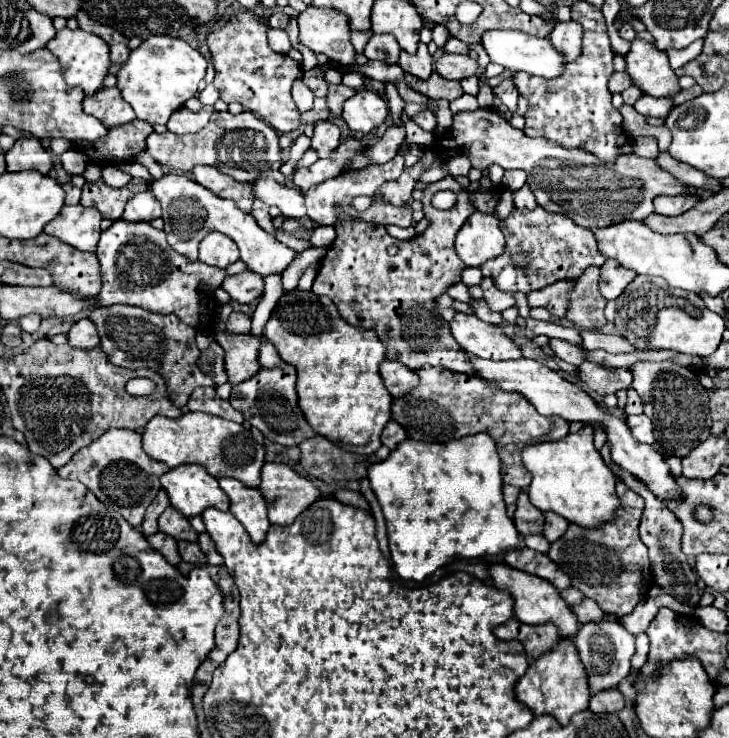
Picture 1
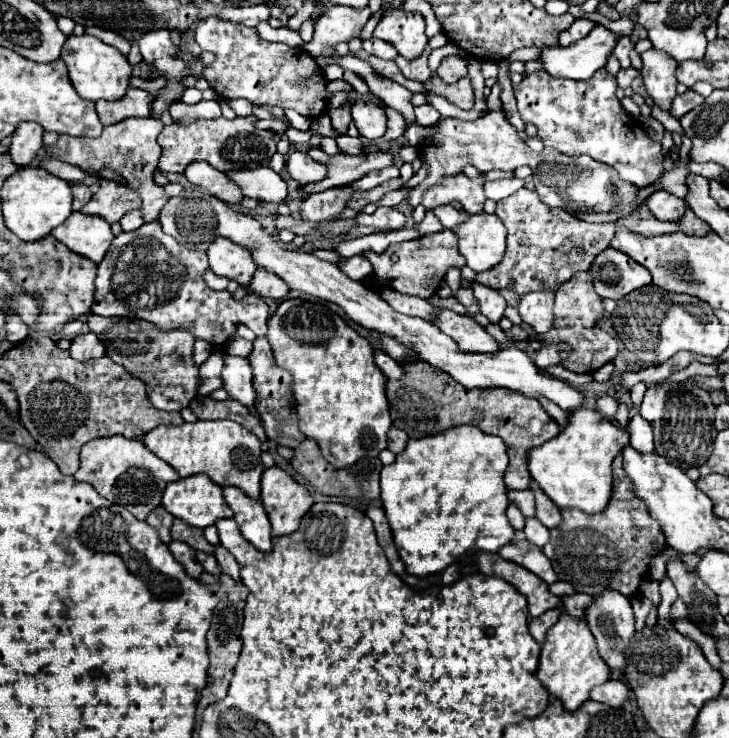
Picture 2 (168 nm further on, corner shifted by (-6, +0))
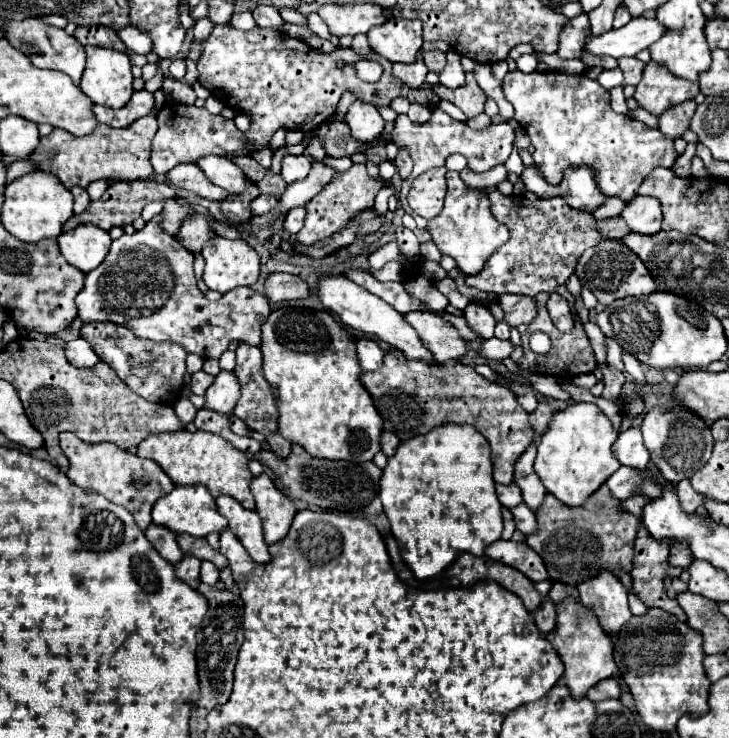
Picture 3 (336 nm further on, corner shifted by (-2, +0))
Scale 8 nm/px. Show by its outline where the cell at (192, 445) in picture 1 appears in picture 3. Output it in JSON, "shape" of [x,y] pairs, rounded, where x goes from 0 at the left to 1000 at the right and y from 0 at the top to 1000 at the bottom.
{"shape":[[[257,583],[221,585],[221,588],[213,588],[213,591],[204,591],[202,596],[196,596],[188,604],[188,618],[213,623],[243,659],[276,656],[289,667],[292,675],[311,669],[311,672],[322,675],[328,683],[333,683],[333,688],[339,688],[339,691],[350,688],[350,678],[342,664],[342,653],[344,653],[347,642],[339,634],[339,618],[331,610],[320,607],[311,596],[303,596],[295,588],[276,585],[276,583],[270,583],[270,585],[257,585]]]}

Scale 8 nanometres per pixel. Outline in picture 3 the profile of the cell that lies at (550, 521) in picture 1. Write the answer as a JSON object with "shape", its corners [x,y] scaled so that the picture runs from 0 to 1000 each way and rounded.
{"shape":[[[734,599],[717,612],[715,623],[709,623],[706,629],[706,653],[709,659],[715,661],[715,672],[717,672],[717,680],[728,688],[728,691],[737,691],[745,680],[745,672],[748,672],[748,659],[742,656],[739,645],[734,642],[731,637],[731,623],[734,623]]]}

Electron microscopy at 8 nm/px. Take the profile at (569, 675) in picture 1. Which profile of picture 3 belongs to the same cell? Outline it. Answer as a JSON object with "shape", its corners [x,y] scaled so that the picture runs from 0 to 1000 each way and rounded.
{"shape":[[[786,808],[764,818],[764,848],[748,864],[759,873],[759,878],[767,883],[775,900],[772,924],[781,930],[786,946],[800,946],[813,927],[819,927],[822,921],[838,919],[849,911],[841,894],[838,862],[824,851],[824,846],[819,846],[819,835],[813,835],[813,829],[808,829],[808,824],[802,824]]]}

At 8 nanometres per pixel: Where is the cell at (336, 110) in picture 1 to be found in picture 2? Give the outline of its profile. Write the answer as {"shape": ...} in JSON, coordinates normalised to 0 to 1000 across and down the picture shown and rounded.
{"shape":[[[473,138],[471,144],[454,149],[454,168],[462,176],[462,182],[476,179],[476,171],[481,168],[481,138]]]}

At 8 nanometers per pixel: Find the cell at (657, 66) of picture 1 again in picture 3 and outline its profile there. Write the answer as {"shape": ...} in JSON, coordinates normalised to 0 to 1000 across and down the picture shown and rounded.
{"shape":[[[893,81],[885,89],[882,108],[874,114],[868,133],[890,154],[907,157],[912,149],[940,136],[951,136],[956,127],[959,127],[959,114],[920,103],[918,95],[907,92]]]}

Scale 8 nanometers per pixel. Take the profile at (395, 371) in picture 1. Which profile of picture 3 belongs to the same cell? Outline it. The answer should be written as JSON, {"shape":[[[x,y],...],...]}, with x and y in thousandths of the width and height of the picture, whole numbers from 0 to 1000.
{"shape":[[[490,458],[487,466],[490,466],[492,493],[495,493],[495,499],[498,499],[501,504],[503,504],[503,501],[517,501],[517,499],[523,499],[528,477],[520,472],[517,463],[512,463],[512,461],[506,461],[506,458]]]}

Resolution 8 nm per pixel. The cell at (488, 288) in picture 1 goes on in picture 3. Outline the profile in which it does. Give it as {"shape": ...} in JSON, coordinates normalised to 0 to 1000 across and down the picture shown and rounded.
{"shape":[[[643,412],[638,420],[635,420],[635,428],[643,439],[643,444],[663,461],[668,458],[676,458],[676,447],[679,447],[679,439],[682,434],[676,431],[676,425],[663,415],[663,412]]]}

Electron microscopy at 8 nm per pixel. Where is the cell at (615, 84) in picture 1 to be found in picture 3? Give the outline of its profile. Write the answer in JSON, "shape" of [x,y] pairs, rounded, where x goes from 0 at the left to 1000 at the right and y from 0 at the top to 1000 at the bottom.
{"shape":[[[852,79],[846,81],[849,84],[849,92],[855,95],[855,103],[857,103],[857,114],[874,114],[879,111],[879,103],[882,103],[882,92],[885,92],[885,84],[874,81],[874,79]]]}

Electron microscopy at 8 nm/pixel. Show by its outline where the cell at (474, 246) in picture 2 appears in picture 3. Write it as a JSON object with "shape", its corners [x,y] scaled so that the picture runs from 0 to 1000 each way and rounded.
{"shape":[[[613,233],[613,266],[610,282],[602,293],[591,295],[586,304],[591,325],[599,331],[605,344],[619,347],[635,371],[654,371],[671,352],[671,347],[698,325],[698,312],[693,304],[682,301],[674,290],[671,263],[665,257],[641,255],[630,241],[630,233]]]}

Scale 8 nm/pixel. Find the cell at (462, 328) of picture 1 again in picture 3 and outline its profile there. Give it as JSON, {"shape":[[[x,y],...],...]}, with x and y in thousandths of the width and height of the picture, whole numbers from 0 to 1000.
{"shape":[[[561,423],[556,425],[556,434],[569,444],[575,453],[578,463],[588,477],[594,477],[594,485],[608,491],[608,488],[630,488],[641,472],[630,450],[605,431],[605,425],[597,423]]]}

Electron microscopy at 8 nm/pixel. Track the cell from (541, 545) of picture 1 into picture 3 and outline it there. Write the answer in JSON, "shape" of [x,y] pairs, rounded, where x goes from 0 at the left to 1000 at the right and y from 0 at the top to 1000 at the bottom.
{"shape":[[[717,680],[715,686],[709,683],[709,688],[701,688],[704,694],[704,707],[706,713],[717,721],[717,724],[731,724],[734,715],[737,715],[737,707],[734,707],[734,696],[731,691]]]}

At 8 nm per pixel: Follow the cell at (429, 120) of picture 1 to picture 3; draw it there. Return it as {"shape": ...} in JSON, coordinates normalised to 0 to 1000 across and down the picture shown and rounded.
{"shape":[[[564,141],[564,146],[561,146],[561,154],[558,154],[558,157],[564,160],[564,165],[580,168],[580,165],[586,165],[586,163],[591,160],[591,146],[578,144],[578,141]]]}

